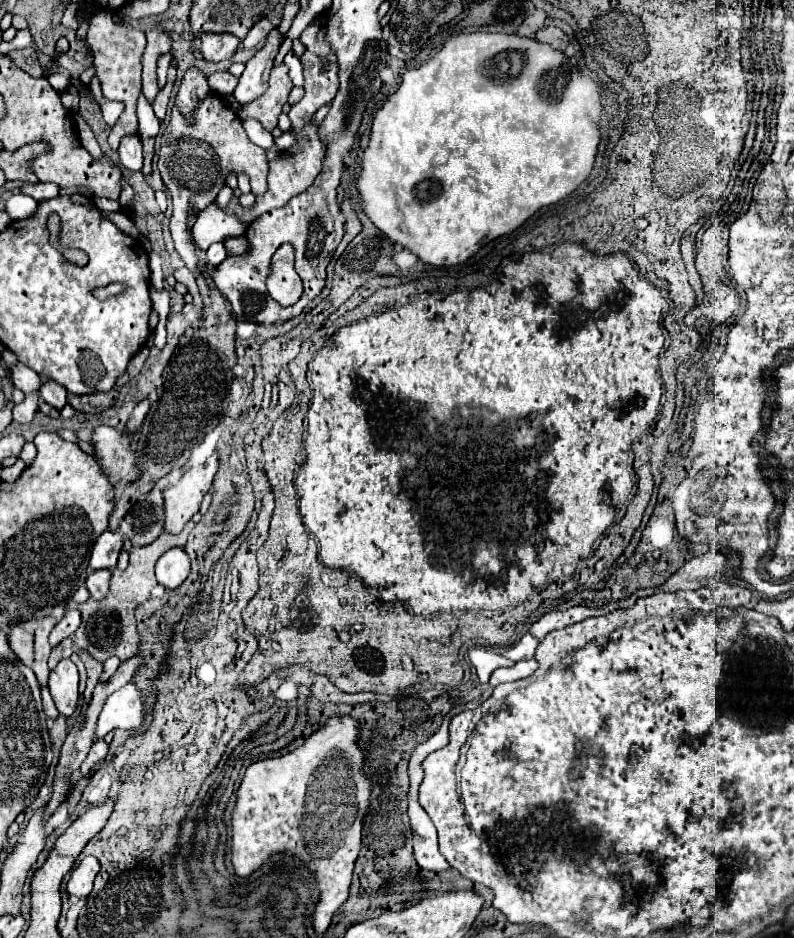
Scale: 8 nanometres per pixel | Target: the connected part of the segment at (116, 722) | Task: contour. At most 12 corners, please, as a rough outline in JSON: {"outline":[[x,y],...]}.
{"outline":[[128,682],[108,696],[96,738],[144,722],[142,692]]}

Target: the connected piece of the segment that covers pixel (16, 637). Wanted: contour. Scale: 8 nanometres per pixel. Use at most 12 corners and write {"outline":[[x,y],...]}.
{"outline":[[22,626],[8,632],[14,654],[26,666],[34,662],[34,636]]}

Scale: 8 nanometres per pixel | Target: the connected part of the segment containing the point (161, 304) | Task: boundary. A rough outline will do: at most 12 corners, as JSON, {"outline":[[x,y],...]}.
{"outline":[[150,288],[154,310],[160,316],[160,324],[166,324],[170,312],[168,290]]}

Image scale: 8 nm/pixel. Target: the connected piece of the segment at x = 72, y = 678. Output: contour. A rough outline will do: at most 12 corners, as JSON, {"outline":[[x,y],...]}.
{"outline":[[62,660],[48,678],[62,716],[78,706],[78,670]]}

